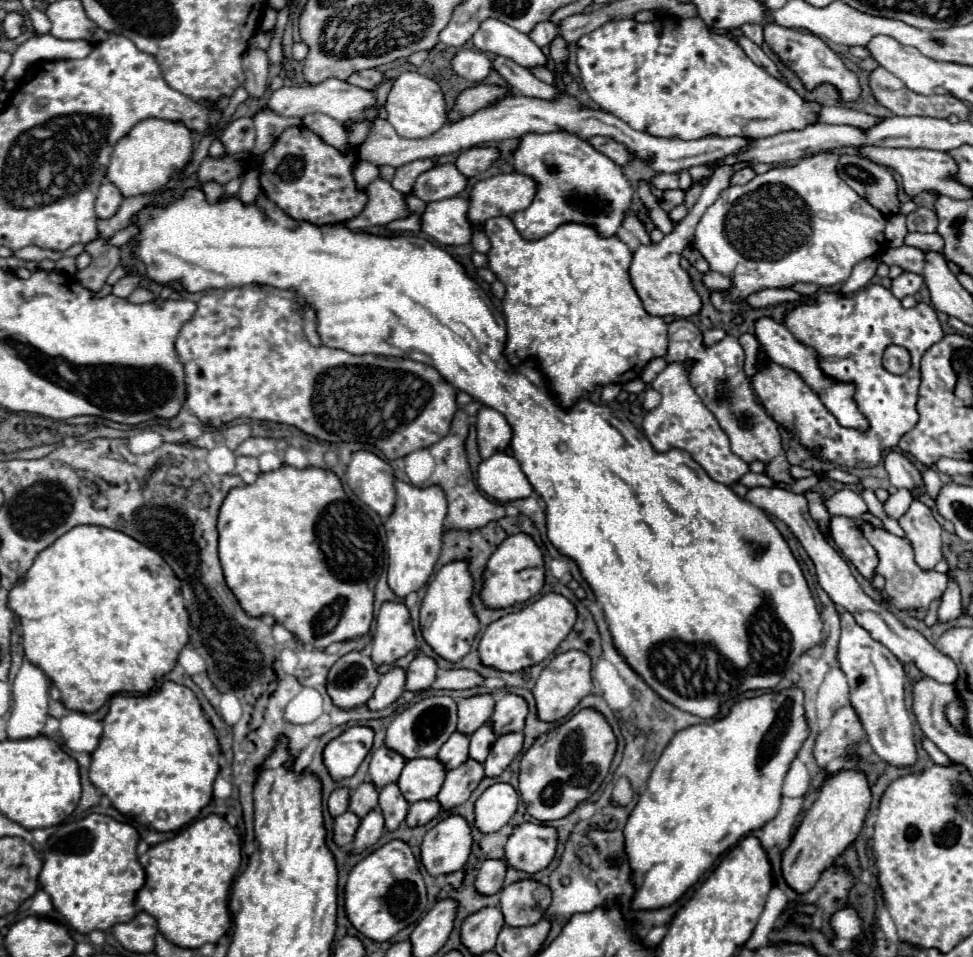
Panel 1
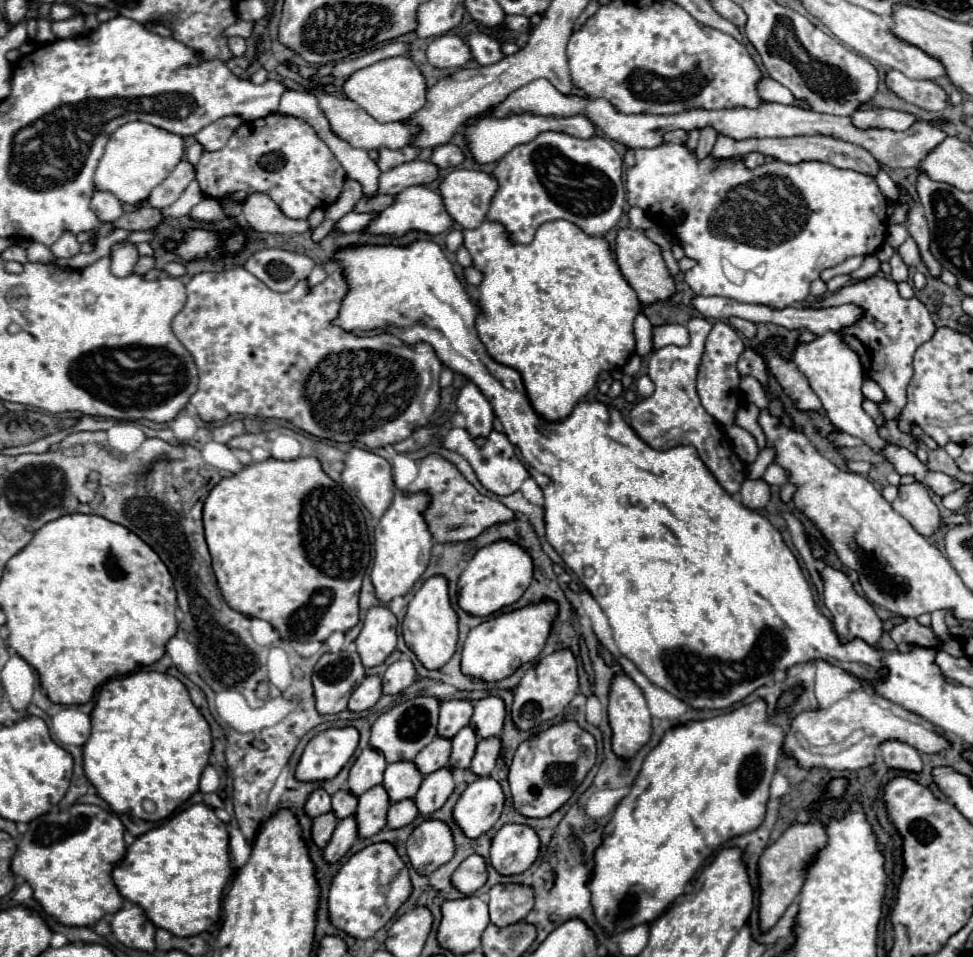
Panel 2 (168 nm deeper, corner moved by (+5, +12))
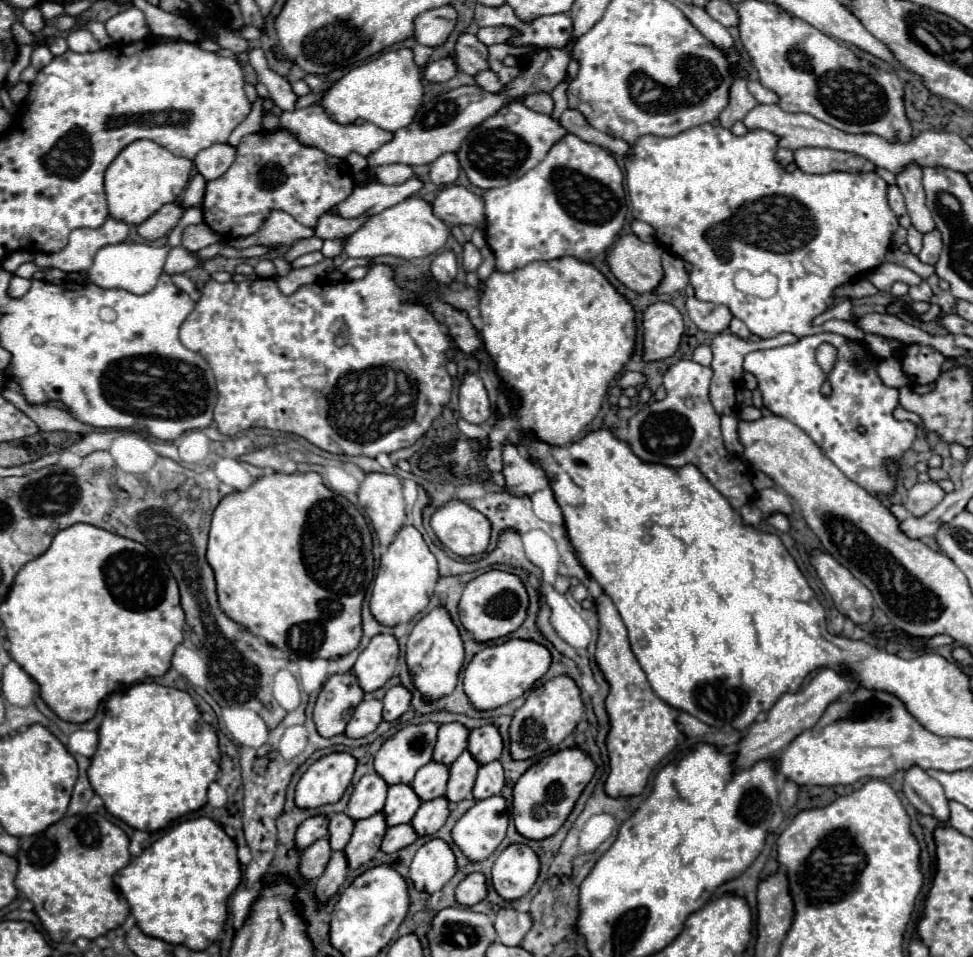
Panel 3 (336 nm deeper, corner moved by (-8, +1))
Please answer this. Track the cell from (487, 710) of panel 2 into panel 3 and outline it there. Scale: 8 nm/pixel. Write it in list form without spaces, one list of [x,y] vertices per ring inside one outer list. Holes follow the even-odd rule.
[[[488,723],[478,729],[472,729],[468,737],[468,751],[476,757],[476,761],[480,761],[482,765],[496,761],[502,749],[504,749],[504,741],[496,725]]]

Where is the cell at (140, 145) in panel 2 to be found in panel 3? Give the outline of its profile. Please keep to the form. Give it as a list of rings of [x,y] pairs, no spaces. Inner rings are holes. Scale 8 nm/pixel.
[[[138,139],[130,143],[106,169],[104,185],[110,215],[128,225],[140,225],[142,221],[152,217],[162,205],[182,195],[186,183],[192,177],[192,169],[194,163],[190,159],[176,157],[150,139]]]

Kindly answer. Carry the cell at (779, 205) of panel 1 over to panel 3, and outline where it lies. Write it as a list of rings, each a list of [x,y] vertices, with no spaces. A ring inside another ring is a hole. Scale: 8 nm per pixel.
[[[710,123],[700,125],[700,127],[692,127],[688,131],[682,131],[674,137],[656,137],[656,135],[644,135],[634,143],[634,159],[626,161],[626,183],[628,183],[628,193],[630,193],[630,201],[632,201],[632,213],[636,219],[646,221],[654,227],[658,241],[670,249],[674,255],[686,259],[688,263],[692,263],[692,277],[690,283],[696,291],[696,297],[700,301],[710,301],[710,303],[722,303],[726,307],[730,307],[732,315],[742,319],[746,323],[746,327],[758,335],[758,337],[776,337],[778,333],[792,333],[796,337],[804,337],[804,335],[814,335],[816,327],[812,327],[814,317],[818,317],[820,313],[824,313],[832,303],[832,291],[846,283],[848,279],[868,273],[872,269],[876,269],[878,265],[884,263],[886,253],[890,251],[890,241],[892,241],[892,233],[898,229],[898,219],[894,215],[894,211],[888,205],[888,185],[886,181],[876,175],[876,173],[826,173],[826,175],[810,175],[804,173],[800,169],[786,173],[776,161],[776,135],[768,133],[768,131],[750,131],[744,137],[736,137],[732,135],[728,129],[722,129],[720,125],[714,127]],[[746,269],[748,273],[754,275],[764,275],[764,273],[772,273],[778,277],[778,289],[772,297],[762,299],[762,297],[754,297],[754,295],[746,295],[742,291],[738,291],[734,287],[734,273]]]

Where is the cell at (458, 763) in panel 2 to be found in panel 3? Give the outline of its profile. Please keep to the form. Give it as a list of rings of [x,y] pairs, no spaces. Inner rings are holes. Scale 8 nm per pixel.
[[[464,751],[452,765],[450,765],[450,779],[446,789],[446,799],[458,803],[472,793],[480,763],[472,757],[470,751]]]

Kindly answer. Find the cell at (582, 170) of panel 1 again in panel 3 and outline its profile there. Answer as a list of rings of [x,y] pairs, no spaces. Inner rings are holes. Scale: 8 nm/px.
[[[566,135],[546,159],[516,181],[484,191],[486,241],[496,257],[496,269],[514,271],[532,261],[572,255],[592,261],[604,253],[626,221],[624,173],[616,159],[598,145]]]

